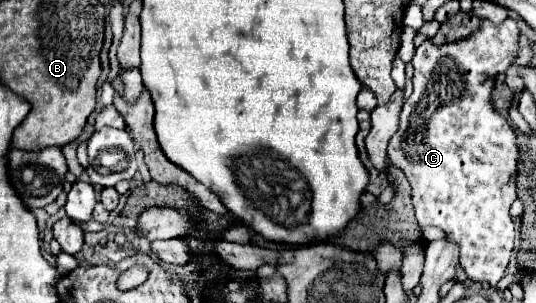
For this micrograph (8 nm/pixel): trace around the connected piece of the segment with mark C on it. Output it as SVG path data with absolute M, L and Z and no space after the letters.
M506 18L506 22L502 22L502 26L494 26L490 22L482 22L480 28L476 30L474 36L464 38L462 42L452 42L446 46L436 46L430 42L430 38L426 38L422 42L420 48L416 48L416 54L412 58L414 64L414 92L412 96L404 102L402 114L400 114L400 128L398 132L392 136L390 144L388 144L388 158L394 166L398 166L404 176L410 182L412 188L412 204L414 204L414 212L416 212L416 220L420 226L438 226L442 228L450 240L454 240L460 248L460 264L466 270L466 274L474 280L474 282L488 282L492 286L498 284L498 280L504 276L508 260L510 260L510 252L514 246L514 222L510 216L510 204L516 200L516 164L518 164L518 144L516 144L516 134L512 130L512 126L492 108L492 82L494 76L498 72L504 72L518 50L518 26L512 18Z

